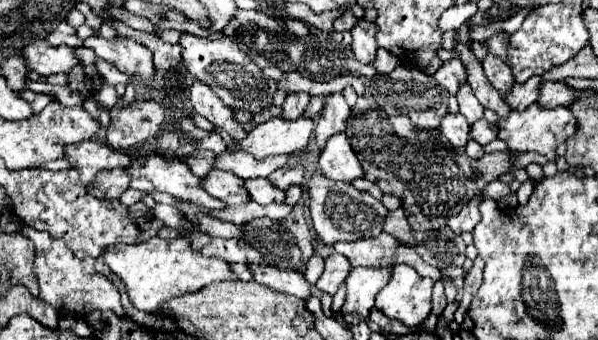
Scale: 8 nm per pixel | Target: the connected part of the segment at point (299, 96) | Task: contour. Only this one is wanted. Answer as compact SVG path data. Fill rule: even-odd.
M292 93L292 95L288 95L286 101L284 101L284 105L282 105L282 115L286 119L290 119L290 121L298 119L304 113L308 101L310 101L308 93Z

